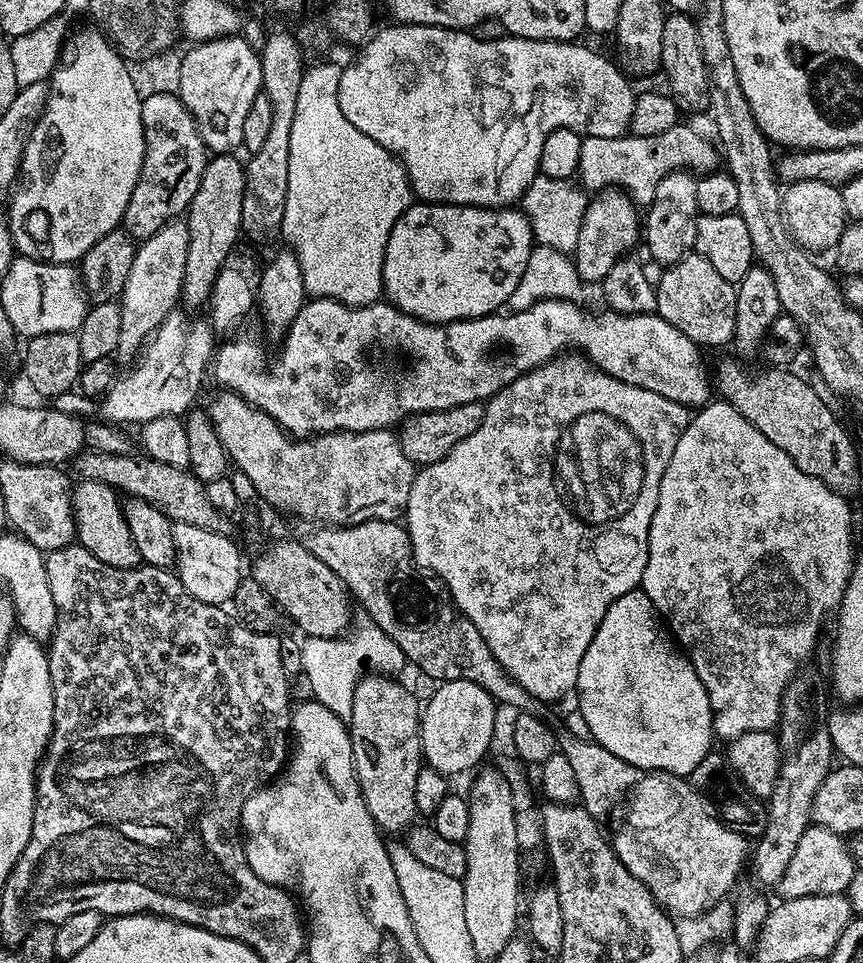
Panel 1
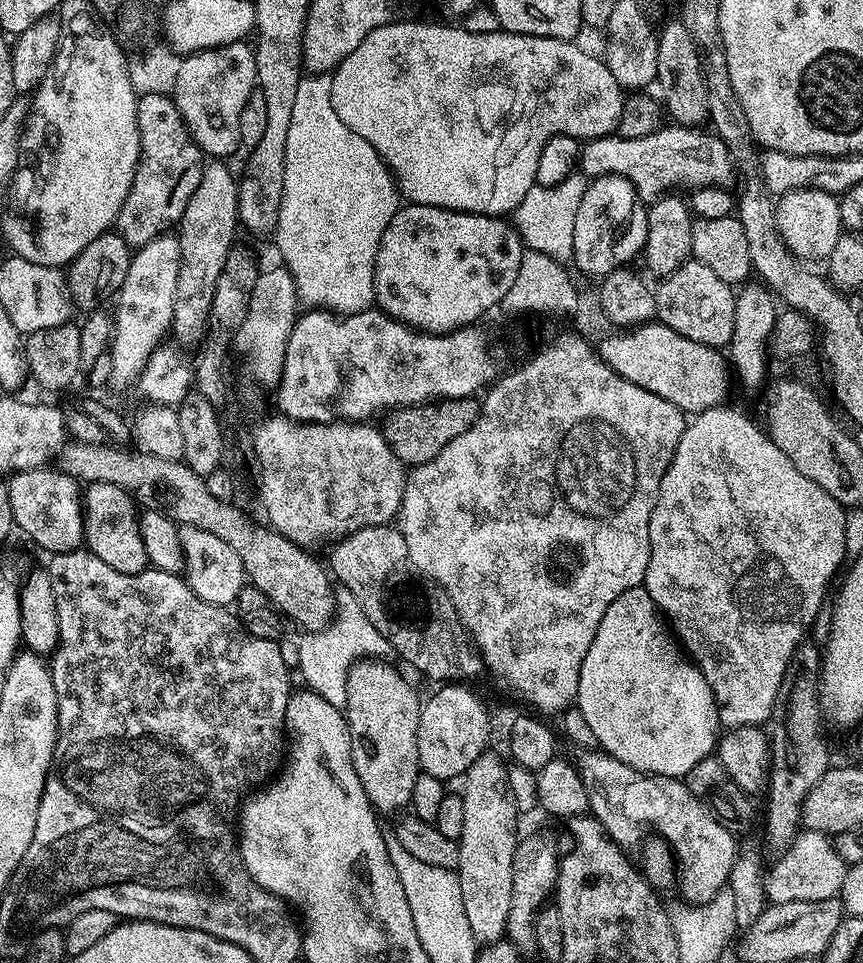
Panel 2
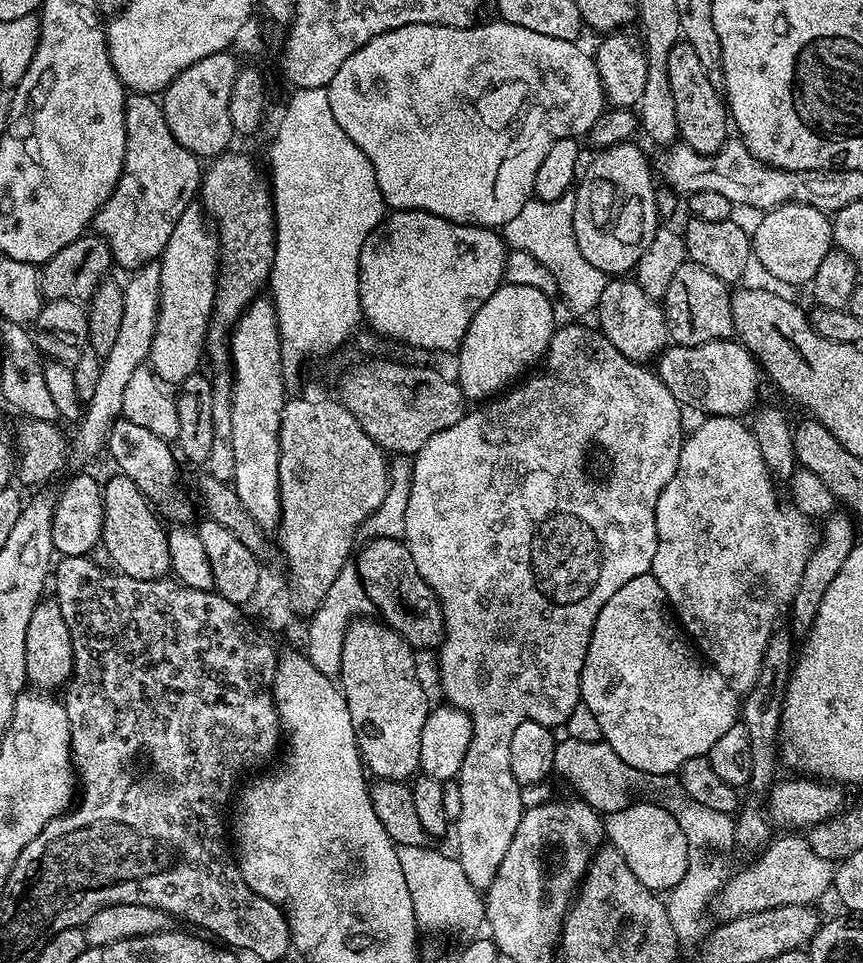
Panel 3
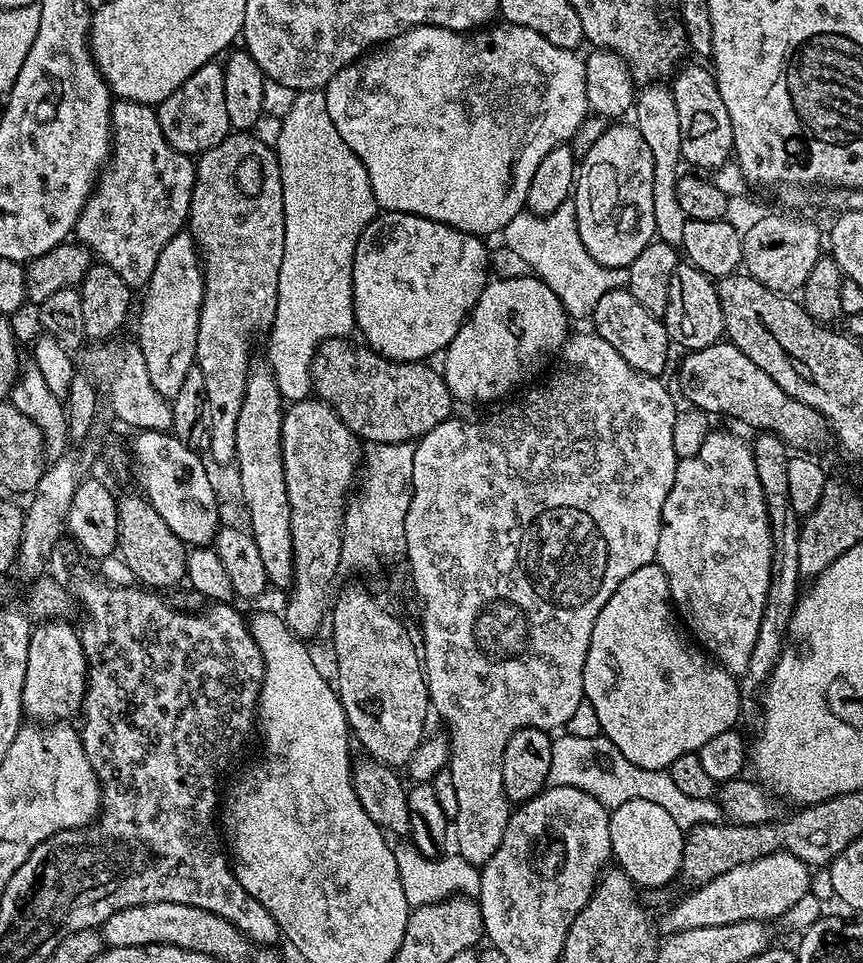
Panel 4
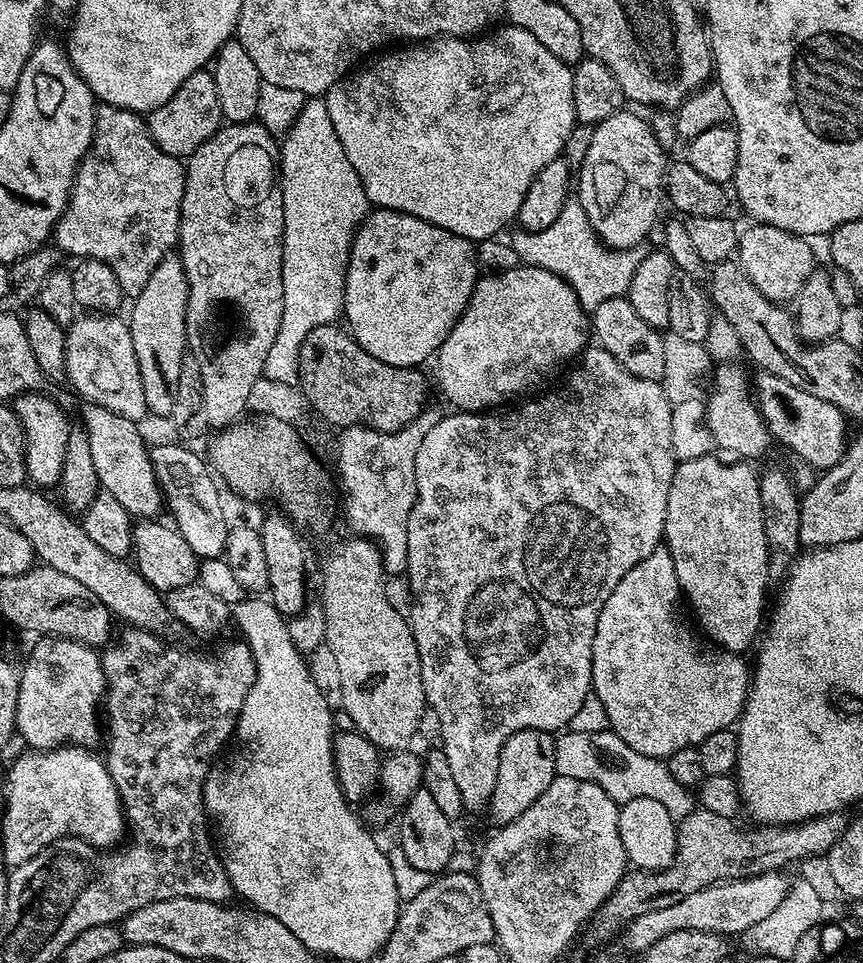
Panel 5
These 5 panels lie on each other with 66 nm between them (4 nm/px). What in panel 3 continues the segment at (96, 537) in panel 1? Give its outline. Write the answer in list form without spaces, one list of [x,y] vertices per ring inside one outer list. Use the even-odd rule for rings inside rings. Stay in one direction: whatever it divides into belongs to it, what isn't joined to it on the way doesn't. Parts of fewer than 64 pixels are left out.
[[[115,474],[102,484],[104,525],[102,548],[108,551],[117,573],[139,580],[163,580],[169,575],[172,563],[168,553],[168,533],[157,509],[138,490],[129,476]]]

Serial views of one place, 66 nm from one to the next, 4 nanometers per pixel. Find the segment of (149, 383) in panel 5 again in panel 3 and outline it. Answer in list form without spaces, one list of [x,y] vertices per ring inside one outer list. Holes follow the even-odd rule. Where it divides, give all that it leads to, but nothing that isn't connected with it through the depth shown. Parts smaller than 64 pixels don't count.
[[[193,202],[182,210],[182,218],[170,233],[170,242],[166,242],[164,252],[159,258],[160,266],[160,305],[154,330],[154,342],[148,355],[150,367],[156,377],[168,386],[178,386],[190,374],[201,367],[206,356],[206,341],[208,339],[208,323],[212,320],[212,307],[216,301],[216,277],[220,271],[220,241],[199,203]]]

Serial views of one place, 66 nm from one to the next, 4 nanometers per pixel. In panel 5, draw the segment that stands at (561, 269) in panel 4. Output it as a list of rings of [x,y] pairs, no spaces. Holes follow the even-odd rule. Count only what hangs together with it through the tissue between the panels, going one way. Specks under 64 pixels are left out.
[[[569,198],[566,206],[562,206],[557,220],[551,226],[546,226],[546,230],[516,230],[510,237],[510,245],[518,260],[527,267],[550,270],[561,276],[574,290],[578,302],[585,310],[602,306],[602,302],[610,298],[624,296],[630,286],[630,278],[634,278],[634,270],[638,270],[638,262],[642,262],[645,253],[645,249],[640,246],[607,248],[600,243],[578,198]]]

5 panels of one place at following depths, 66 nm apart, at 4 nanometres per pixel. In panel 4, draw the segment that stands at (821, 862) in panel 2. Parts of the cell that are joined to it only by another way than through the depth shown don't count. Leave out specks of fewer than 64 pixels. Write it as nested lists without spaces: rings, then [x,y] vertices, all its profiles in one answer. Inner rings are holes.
[[[775,852],[754,862],[746,862],[689,891],[692,893],[676,905],[669,916],[658,920],[659,931],[671,934],[706,926],[726,926],[743,920],[772,922],[775,916],[787,917],[794,902],[809,895],[812,876],[808,872],[811,872],[809,865],[789,852]]]

